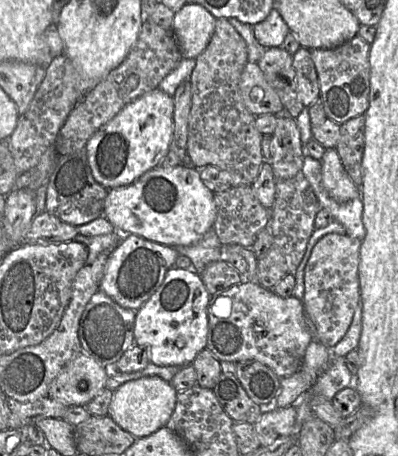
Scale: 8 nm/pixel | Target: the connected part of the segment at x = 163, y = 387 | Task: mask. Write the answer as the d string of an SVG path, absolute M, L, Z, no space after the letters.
M158 376L127 381L112 392L108 415L135 438L147 437L167 425L174 412L178 393L170 382Z

